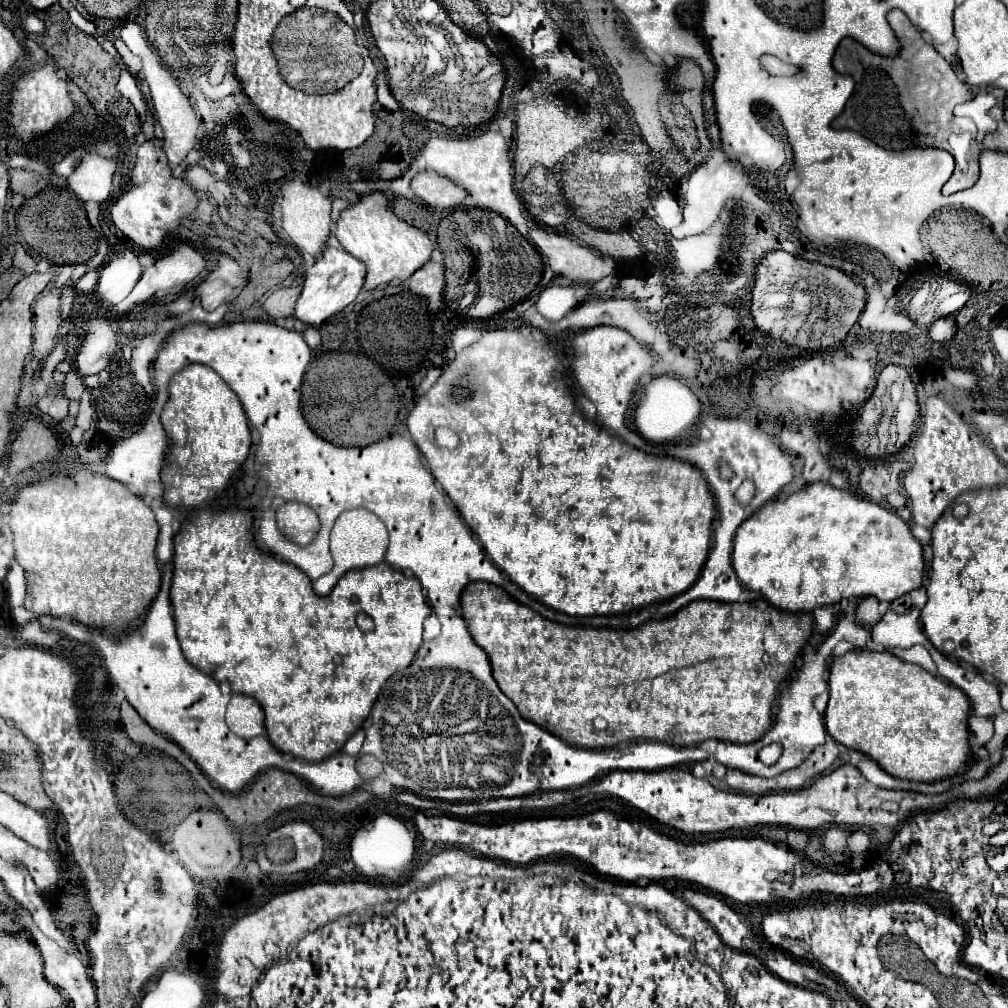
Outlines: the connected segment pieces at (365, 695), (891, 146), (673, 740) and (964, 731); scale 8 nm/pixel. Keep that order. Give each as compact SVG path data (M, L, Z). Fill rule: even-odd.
M190 364L184 370L180 370L172 382L170 382L170 400L162 410L162 424L164 430L168 434L170 440L170 450L168 450L168 466L162 472L162 480L164 480L164 500L170 506L184 506L184 508L192 508L194 516L188 518L180 532L174 538L174 580L172 580L172 588L170 588L170 598L172 598L172 606L174 606L174 616L176 616L176 634L182 646L182 652L186 656L186 660L190 664L194 664L198 670L202 670L204 674L216 678L218 682L228 682L232 692L236 694L246 694L252 696L254 700L260 702L262 710L266 712L266 732L270 742L286 754L292 754L296 758L304 758L308 762L318 762L328 758L330 754L338 752L344 748L346 740L358 730L358 726L362 726L362 722L368 718L374 700L378 698L378 692L382 688L382 684L396 674L398 670L404 670L410 666L410 662L414 660L420 644L422 644L422 622L424 618L428 618L432 614L430 604L426 602L424 594L422 594L422 586L416 578L408 578L402 572L394 570L388 564L378 564L378 566L370 566L370 568L362 568L360 572L348 572L344 574L338 584L334 586L334 590L328 596L318 596L312 590L312 582L310 578L298 570L296 566L290 566L288 562L276 560L268 554L262 554L254 544L252 544L252 514L248 510L230 510L218 504L218 496L224 496L232 476L236 470L240 470L240 466L244 464L244 460L250 454L250 446L252 446L252 438L250 438L250 428L246 422L246 414L242 410L242 404L238 400L238 396L230 390L230 386L226 386L226 382L208 366L202 364ZM360 612L366 612L372 620L374 620L374 630L364 634L360 632L360 628L356 626L356 616Z
M902 14L900 22L892 22L896 36L902 44L900 54L896 58L884 60L882 56L872 54L870 50L862 48L856 40L842 40L836 54L834 54L834 68L840 74L850 74L856 80L856 90L848 100L844 112L836 118L836 128L854 130L876 144L888 150L906 150L906 148L942 148L950 152L956 160L956 170L948 180L944 196L954 192L972 188L980 176L978 170L978 156L982 152L982 142L976 138L972 140L972 152L968 134L956 134L954 138L954 98L956 94L968 94L960 100L970 98L970 90L956 88L956 72L952 66L932 48L922 36L920 30L910 24L910 20Z
M474 582L470 588L462 592L462 616L466 620L466 626L474 638L474 642L486 650L488 658L492 660L492 674L498 682L500 690L518 706L522 718L550 730L554 736L564 740L570 746L586 748L586 750L606 750L614 748L620 742L628 740L660 740L668 742L672 746L694 746L708 738L724 740L724 742L736 742L736 744L750 744L758 742L772 726L772 706L778 696L782 680L786 682L790 674L794 672L796 658L800 656L804 644L810 640L814 630L814 616L810 612L782 612L774 606L770 606L766 600L754 600L754 602L708 602L708 600L694 600L686 608L678 610L670 618L662 620L648 620L640 628L634 630L608 630L608 628L580 628L580 626L566 626L556 624L546 618L542 618L538 612L534 612L528 606L518 604L512 600L500 586L488 584L488 582ZM602 718L604 726L596 726L596 720Z
M852 650L832 660L828 688L830 702L824 712L828 734L848 750L858 750L870 756L874 762L880 764L884 772L892 774L894 778L938 782L964 774L968 770L972 762L968 740L968 718L972 714L972 704L968 696L954 684L940 680L918 664L904 662L886 650Z

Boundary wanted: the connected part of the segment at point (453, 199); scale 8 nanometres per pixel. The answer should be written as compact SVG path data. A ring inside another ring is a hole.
M432 170L416 174L412 180L412 190L418 198L422 198L428 206L434 208L458 206L468 196L468 192L462 186Z

